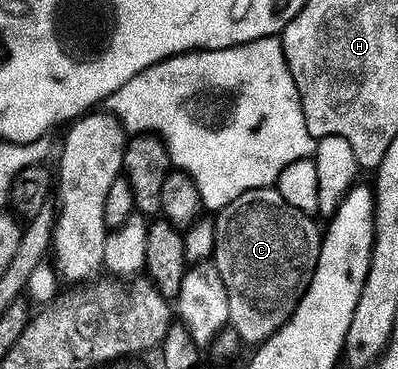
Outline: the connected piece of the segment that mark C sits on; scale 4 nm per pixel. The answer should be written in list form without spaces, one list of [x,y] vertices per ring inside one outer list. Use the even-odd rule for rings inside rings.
[[[273,186],[243,192],[243,196],[235,196],[231,204],[216,211],[211,261],[223,280],[223,288],[227,288],[229,325],[239,334],[242,343],[266,342],[295,312],[303,292],[311,284],[321,251],[323,230],[313,219],[312,213],[292,207]]]

